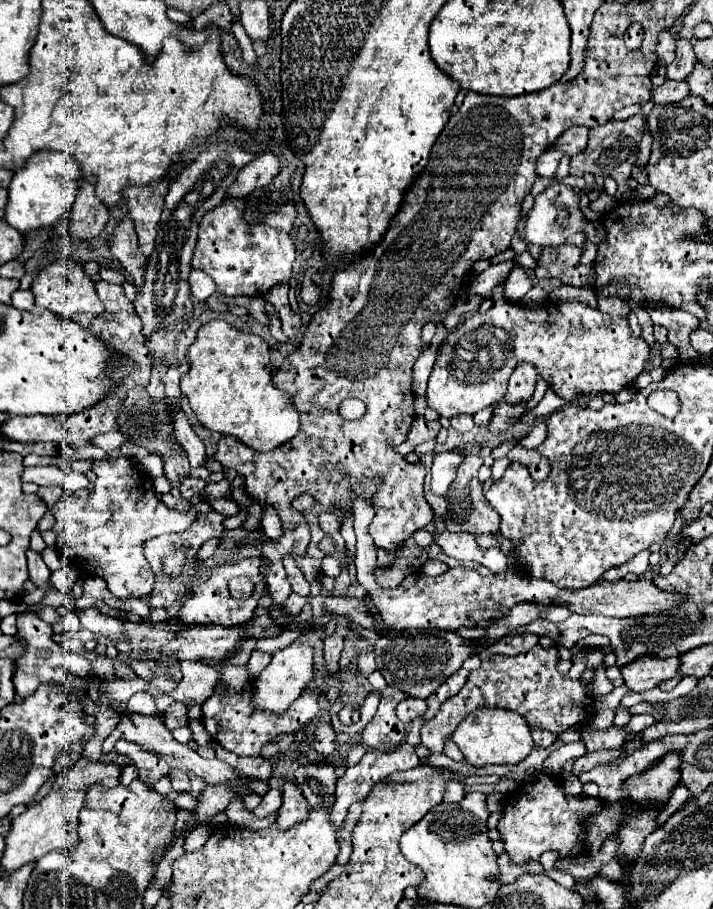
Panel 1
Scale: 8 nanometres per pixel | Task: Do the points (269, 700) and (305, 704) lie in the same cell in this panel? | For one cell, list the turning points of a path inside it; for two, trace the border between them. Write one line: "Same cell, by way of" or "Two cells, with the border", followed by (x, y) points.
Two cells, with the border (253, 681), (251, 704), (255, 708), (268, 710), (278, 715), (283, 715), (289, 709), (289, 706), (299, 698), (303, 690), (311, 685)

